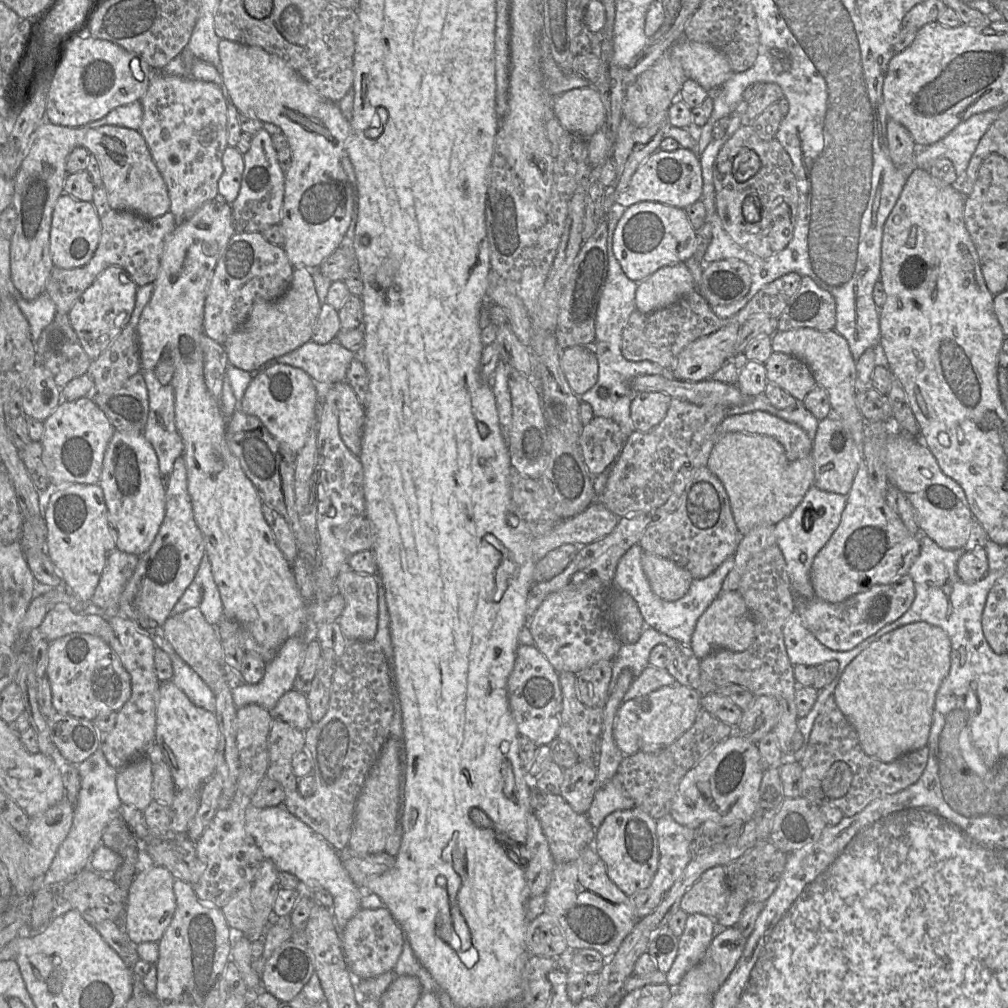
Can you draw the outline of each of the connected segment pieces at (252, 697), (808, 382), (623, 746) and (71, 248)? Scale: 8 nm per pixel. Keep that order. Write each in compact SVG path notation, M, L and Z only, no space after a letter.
M302 634L288 639L278 649L275 658L267 663L265 675L259 683L242 683L231 690L237 709L257 704L265 710L271 711L278 700L293 689L306 646L307 641Z
M773 351L764 366L768 382L779 386L801 403L817 385L809 366L795 356Z
M679 684L664 686L637 699L622 703L614 719L613 740L624 756L655 753L671 745L688 731L701 709L701 694Z
M62 194L55 204L50 230L50 255L54 268L74 269L87 264L98 247L100 236L100 216L93 203Z

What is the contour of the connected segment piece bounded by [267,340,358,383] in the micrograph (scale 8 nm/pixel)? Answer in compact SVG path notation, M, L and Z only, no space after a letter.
M312 340L298 349L268 361L269 368L285 364L304 370L314 382L338 383L346 381L348 367L357 353L351 352L336 340L324 345Z

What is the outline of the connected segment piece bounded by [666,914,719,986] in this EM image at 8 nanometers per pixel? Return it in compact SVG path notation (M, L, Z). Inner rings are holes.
M689 914L682 935L679 937L678 953L671 969L666 973L667 984L676 986L683 976L701 963L717 933L714 919L702 914Z

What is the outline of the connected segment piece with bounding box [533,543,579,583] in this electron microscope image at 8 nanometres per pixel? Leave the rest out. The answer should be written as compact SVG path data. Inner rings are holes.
M563 544L547 553L535 563L533 582L549 581L562 573L575 558L579 546L576 544Z

